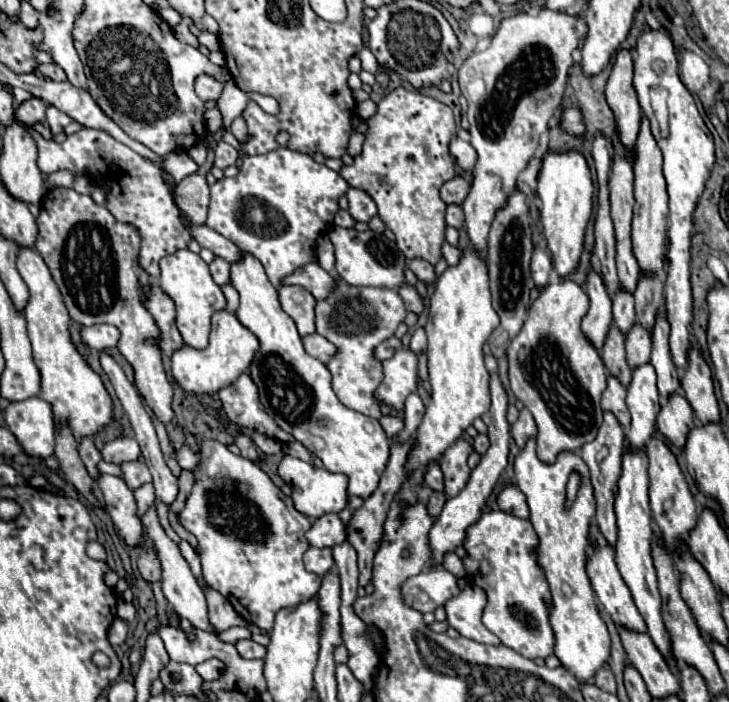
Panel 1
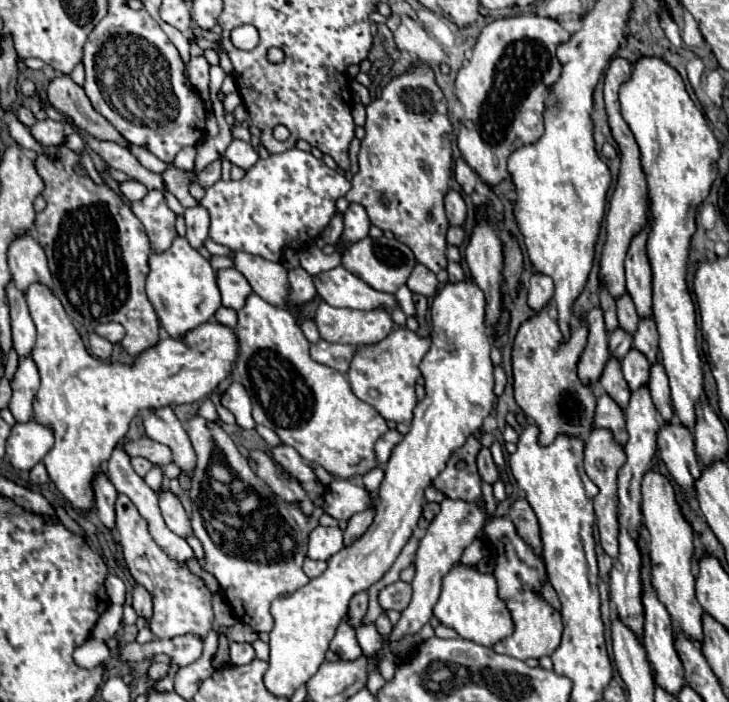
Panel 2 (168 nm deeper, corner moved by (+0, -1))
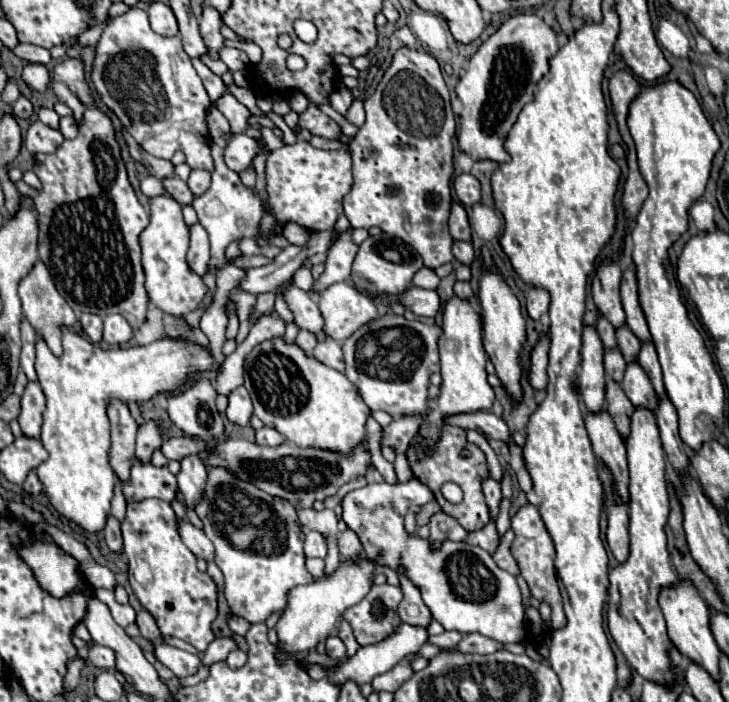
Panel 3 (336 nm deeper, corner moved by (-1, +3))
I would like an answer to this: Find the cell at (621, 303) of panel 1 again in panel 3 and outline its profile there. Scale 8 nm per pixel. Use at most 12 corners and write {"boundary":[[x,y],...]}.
{"boundary":[[618,347],[606,349],[606,375],[620,383],[626,359]]}

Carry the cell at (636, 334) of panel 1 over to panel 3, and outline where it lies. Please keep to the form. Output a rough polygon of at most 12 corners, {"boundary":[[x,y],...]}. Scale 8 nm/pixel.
{"boundary":[[638,361],[628,363],[622,389],[634,407],[656,409],[658,395]]}

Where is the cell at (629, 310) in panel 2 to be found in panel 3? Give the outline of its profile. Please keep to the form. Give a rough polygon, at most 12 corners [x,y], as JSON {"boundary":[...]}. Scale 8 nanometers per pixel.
{"boundary":[[618,327],[618,347],[626,361],[634,361],[640,339],[628,329]]}

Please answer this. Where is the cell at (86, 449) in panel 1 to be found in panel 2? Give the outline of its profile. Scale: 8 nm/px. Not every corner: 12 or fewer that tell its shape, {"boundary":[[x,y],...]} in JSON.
{"boundary":[[99,473],[93,483],[101,523],[115,527],[117,489]]}

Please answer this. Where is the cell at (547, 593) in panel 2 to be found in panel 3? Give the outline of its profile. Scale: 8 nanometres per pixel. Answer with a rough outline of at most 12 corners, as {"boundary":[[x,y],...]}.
{"boundary":[[538,509],[512,517],[512,555],[530,593],[564,625],[554,549]]}

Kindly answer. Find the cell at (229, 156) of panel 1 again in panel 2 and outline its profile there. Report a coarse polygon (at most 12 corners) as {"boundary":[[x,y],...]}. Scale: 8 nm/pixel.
{"boundary":[[213,161],[199,175],[197,183],[209,189],[221,179],[221,161]]}

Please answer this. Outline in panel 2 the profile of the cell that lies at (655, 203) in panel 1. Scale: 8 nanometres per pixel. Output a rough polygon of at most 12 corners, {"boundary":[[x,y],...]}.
{"boundary":[[649,225],[633,237],[625,259],[627,293],[641,319],[651,315]]}

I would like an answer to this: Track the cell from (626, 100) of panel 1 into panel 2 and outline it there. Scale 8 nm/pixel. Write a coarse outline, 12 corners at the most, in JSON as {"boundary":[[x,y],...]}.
{"boundary":[[627,59],[605,73],[605,109],[621,169],[609,201],[599,279],[625,293],[623,261],[645,229],[649,197],[639,145],[621,117]]}

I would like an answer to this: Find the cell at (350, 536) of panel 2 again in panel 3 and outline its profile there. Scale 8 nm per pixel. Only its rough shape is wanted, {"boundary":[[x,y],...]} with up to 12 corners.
{"boundary":[[352,529],[340,533],[337,545],[341,556],[364,556],[362,543]]}

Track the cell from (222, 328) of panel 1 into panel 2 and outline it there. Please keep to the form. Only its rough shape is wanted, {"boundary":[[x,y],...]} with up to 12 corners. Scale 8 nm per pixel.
{"boundary":[[27,291],[43,463],[95,509],[101,463],[143,409],[205,399],[231,373],[213,321],[131,365],[95,359],[53,291]]}

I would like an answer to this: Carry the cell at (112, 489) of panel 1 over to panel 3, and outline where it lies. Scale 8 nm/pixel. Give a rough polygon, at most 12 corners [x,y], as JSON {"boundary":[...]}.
{"boundary":[[160,499],[128,503],[128,581],[160,633],[204,653],[216,583]]}

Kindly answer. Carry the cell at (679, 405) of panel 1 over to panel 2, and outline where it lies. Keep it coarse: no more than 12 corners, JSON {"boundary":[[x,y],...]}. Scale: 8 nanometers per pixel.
{"boundary":[[665,423],[659,455],[683,499],[695,499],[701,465],[691,431]]}

